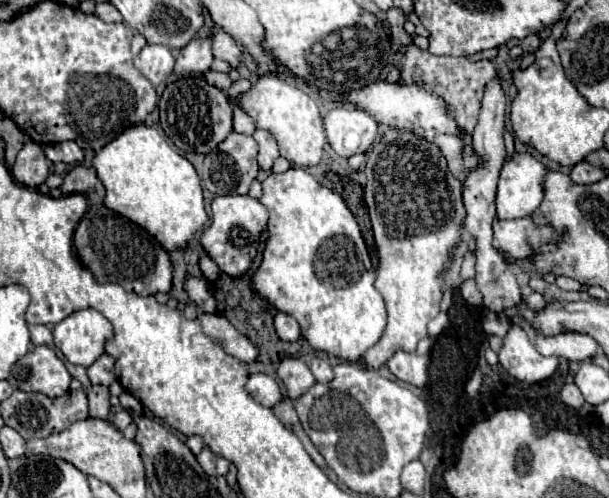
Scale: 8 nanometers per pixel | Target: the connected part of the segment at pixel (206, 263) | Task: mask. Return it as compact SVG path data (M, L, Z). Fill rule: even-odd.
M202 255L202 257L200 257L200 269L202 269L204 277L206 277L208 281L212 281L212 283L214 283L214 281L218 279L218 275L220 275L218 265L212 263L212 259L208 259L208 255Z

